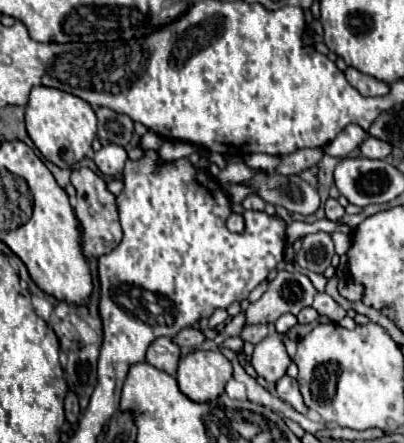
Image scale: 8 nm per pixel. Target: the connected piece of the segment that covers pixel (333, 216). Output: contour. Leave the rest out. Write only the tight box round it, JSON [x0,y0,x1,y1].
[324,198,346,222]

